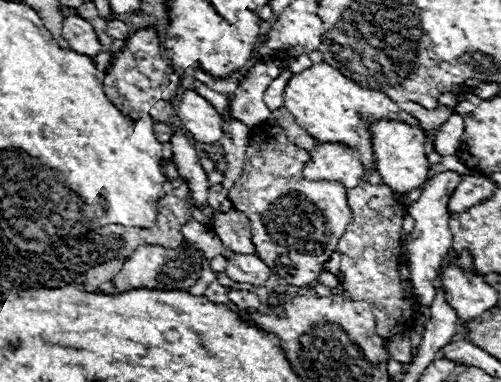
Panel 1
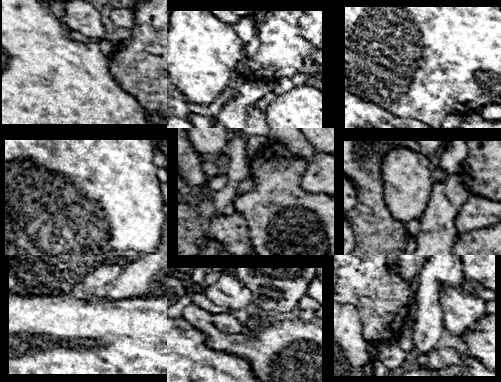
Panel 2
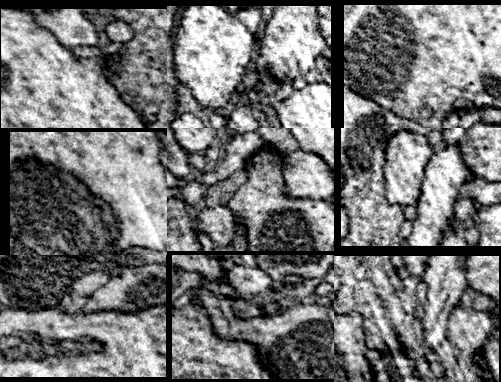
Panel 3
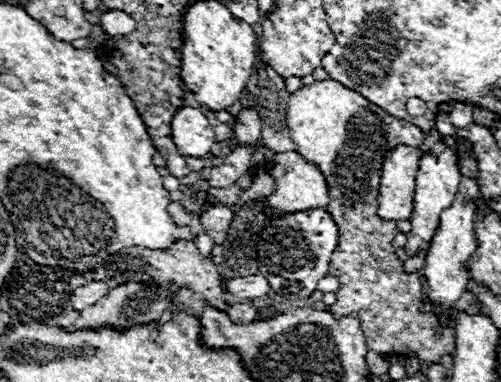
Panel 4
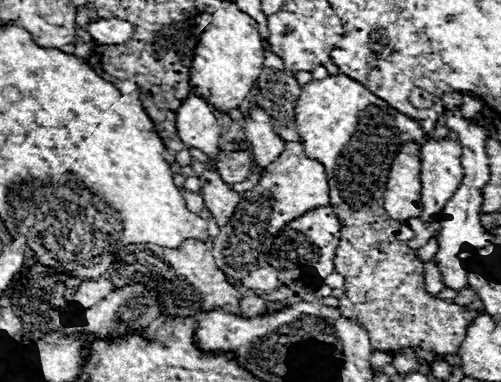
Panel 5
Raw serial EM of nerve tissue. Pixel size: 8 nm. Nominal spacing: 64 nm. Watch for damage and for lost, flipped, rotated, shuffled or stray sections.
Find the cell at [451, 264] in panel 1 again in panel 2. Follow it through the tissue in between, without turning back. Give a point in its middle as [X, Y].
[462, 309]

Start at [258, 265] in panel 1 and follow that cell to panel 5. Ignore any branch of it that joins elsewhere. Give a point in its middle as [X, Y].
[264, 280]

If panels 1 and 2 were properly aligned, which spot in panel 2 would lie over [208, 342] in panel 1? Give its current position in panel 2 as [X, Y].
[189, 364]

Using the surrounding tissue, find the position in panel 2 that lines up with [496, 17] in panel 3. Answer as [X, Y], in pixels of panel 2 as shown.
[498, 19]

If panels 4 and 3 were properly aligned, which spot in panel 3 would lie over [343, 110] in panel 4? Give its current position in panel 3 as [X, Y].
[352, 115]

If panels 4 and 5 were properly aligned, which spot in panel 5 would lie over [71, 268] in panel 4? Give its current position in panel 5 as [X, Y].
[77, 261]

